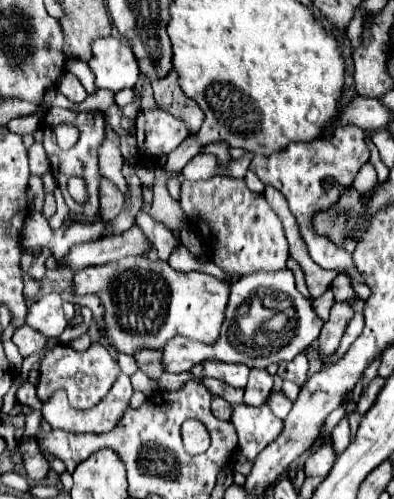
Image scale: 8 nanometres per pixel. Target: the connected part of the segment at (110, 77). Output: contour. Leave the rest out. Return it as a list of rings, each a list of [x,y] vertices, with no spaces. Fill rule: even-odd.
[[[107,36],[91,44],[93,58],[87,62],[95,74],[95,84],[111,92],[133,88],[139,78],[137,60],[131,48],[119,38]]]

